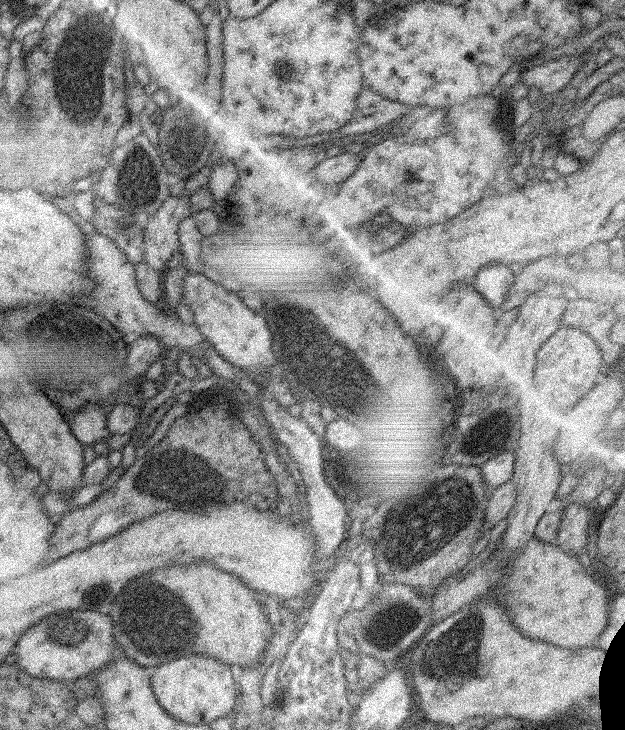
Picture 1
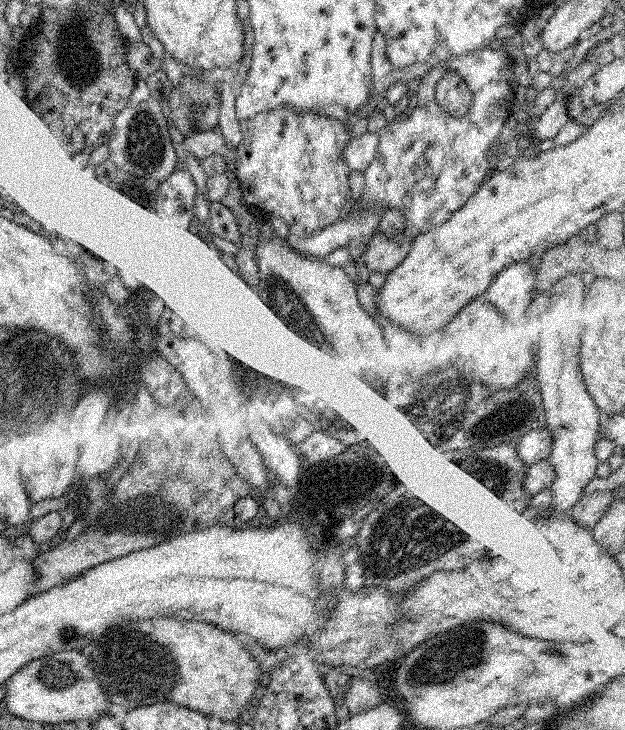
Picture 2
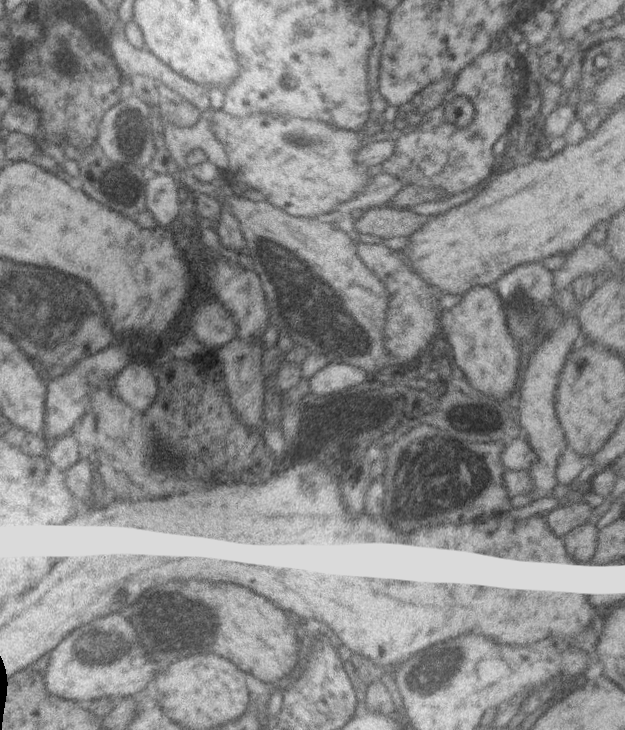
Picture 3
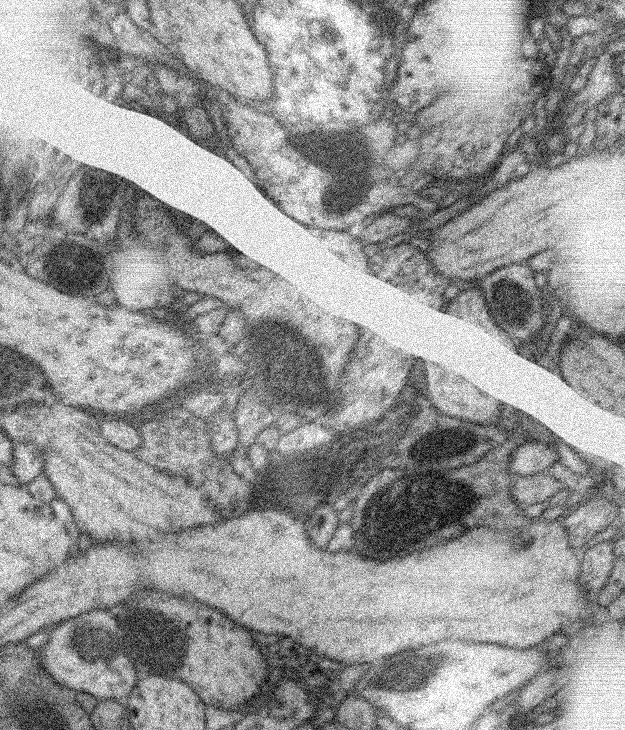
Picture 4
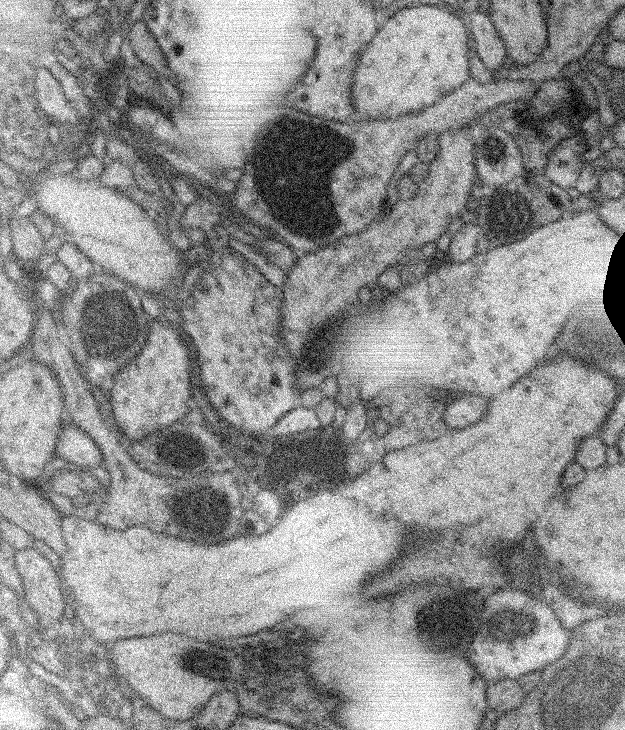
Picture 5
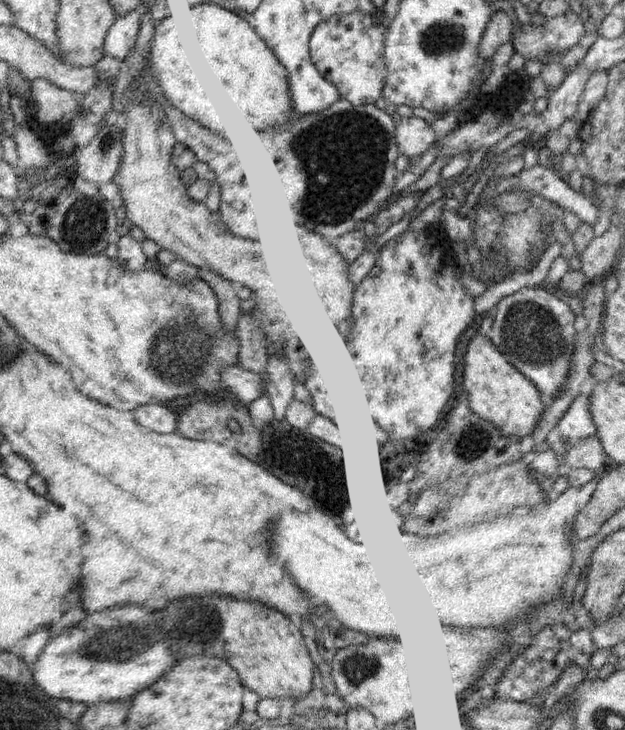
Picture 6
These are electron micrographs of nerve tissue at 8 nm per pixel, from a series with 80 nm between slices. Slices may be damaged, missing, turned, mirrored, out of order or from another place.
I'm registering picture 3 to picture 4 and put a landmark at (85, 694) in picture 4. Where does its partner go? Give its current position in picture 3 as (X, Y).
(103, 701)

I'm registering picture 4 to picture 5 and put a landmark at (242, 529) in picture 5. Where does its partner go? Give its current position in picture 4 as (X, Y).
(354, 539)

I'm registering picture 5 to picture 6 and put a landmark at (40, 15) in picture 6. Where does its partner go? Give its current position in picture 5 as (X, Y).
(565, 29)

